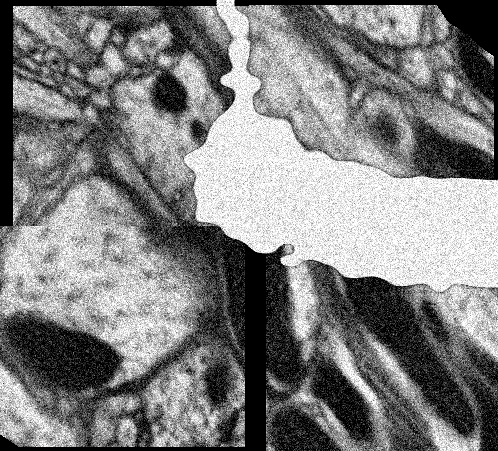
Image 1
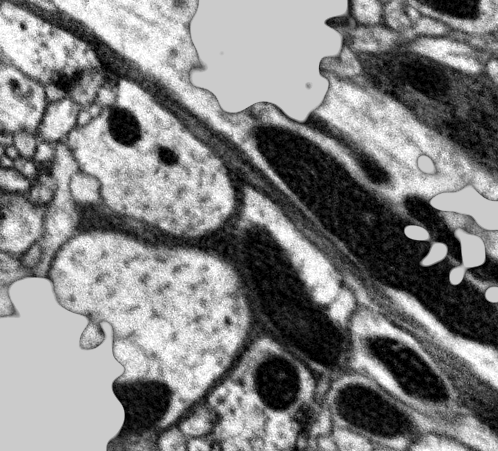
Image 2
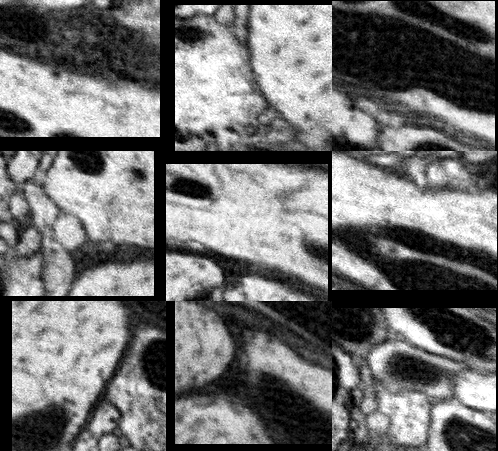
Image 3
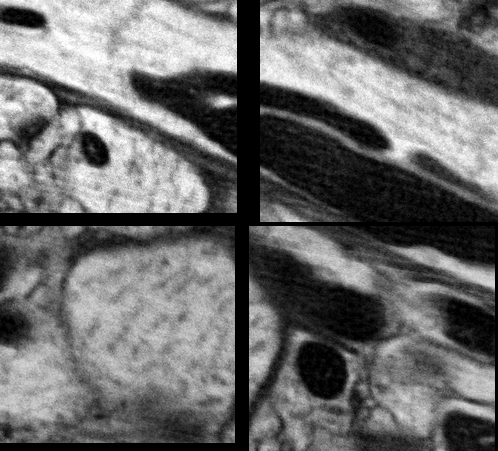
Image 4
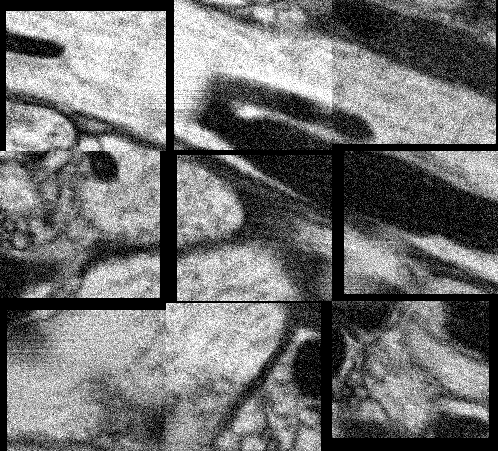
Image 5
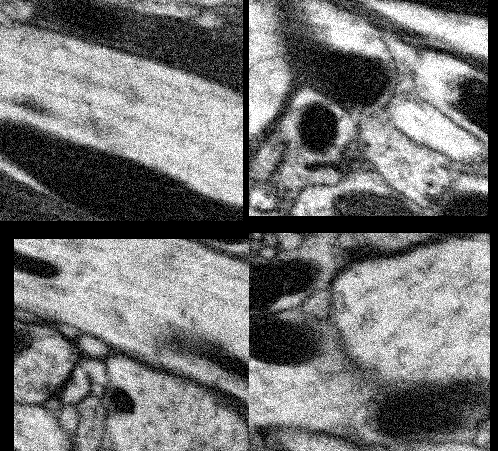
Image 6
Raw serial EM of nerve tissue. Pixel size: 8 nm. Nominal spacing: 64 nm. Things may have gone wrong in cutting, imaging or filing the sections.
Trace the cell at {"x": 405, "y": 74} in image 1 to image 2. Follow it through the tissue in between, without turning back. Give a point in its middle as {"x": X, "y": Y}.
{"x": 364, "y": 8}

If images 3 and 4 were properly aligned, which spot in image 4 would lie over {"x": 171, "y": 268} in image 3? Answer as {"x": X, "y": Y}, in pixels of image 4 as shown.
{"x": 3, "y": 91}

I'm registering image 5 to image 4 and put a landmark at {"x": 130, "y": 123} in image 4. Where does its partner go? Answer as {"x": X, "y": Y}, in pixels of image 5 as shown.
{"x": 151, "y": 149}

